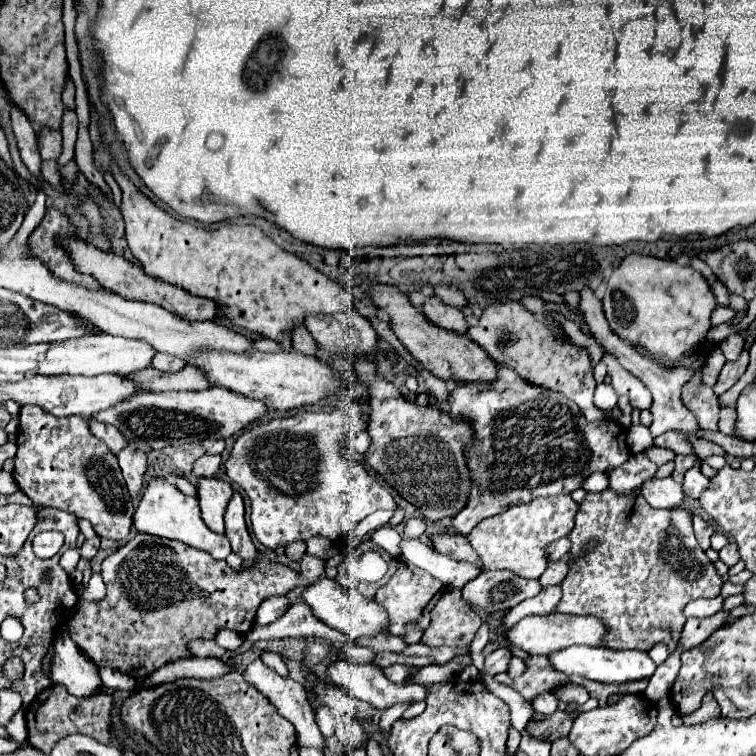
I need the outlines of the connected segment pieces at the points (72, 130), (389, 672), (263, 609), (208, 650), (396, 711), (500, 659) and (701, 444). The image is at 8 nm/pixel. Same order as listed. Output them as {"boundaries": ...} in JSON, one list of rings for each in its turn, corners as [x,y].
{"boundaries":[[[[65,107],[62,118],[61,132],[63,137],[62,158],[60,158],[60,166],[68,164],[74,158],[76,144],[76,130],[78,130],[78,118],[76,112],[72,108]]],[[[394,664],[394,666],[384,668],[384,674],[394,682],[402,682],[406,678],[408,670],[410,670],[410,666],[406,666],[406,664]]],[[[280,596],[280,598],[272,598],[272,600],[264,600],[256,612],[256,622],[258,624],[272,624],[276,622],[280,616],[284,616],[284,612],[290,608],[288,598]]],[[[192,640],[192,642],[188,644],[188,650],[190,650],[192,656],[202,658],[221,658],[226,654],[226,650],[224,650],[224,648],[218,648],[218,646],[214,644],[214,640]]],[[[398,702],[398,704],[394,704],[394,706],[390,706],[390,708],[386,708],[386,710],[382,712],[378,726],[384,730],[384,734],[388,734],[388,728],[404,714],[404,710],[406,710],[408,706],[410,706],[410,702]]],[[[498,648],[498,650],[494,650],[492,654],[486,656],[482,674],[494,676],[494,674],[498,674],[498,672],[506,672],[510,658],[512,658],[512,652],[510,652],[508,648]]],[[[686,434],[686,436],[688,436],[688,440],[692,442],[694,452],[696,452],[700,458],[708,458],[710,454],[722,454],[722,456],[726,456],[726,452],[724,452],[724,448],[722,448],[722,446],[718,446],[718,444],[714,444],[714,442],[710,442],[710,440],[696,438],[696,436],[692,436],[692,434]]]]}

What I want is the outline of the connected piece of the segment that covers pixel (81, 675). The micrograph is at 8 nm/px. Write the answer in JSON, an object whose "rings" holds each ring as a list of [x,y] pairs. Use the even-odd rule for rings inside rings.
{"rings":[[[62,624],[56,630],[54,638],[54,656],[50,662],[50,680],[52,684],[62,684],[74,696],[90,696],[100,688],[98,666],[88,660],[88,656],[76,648],[68,624]]]}

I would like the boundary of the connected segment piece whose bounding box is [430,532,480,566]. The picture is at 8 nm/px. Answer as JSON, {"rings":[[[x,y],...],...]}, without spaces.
{"rings":[[[436,532],[430,538],[432,538],[432,544],[434,544],[434,548],[438,552],[448,554],[450,558],[468,560],[468,562],[480,566],[480,560],[478,560],[476,552],[472,550],[472,546],[468,544],[466,536],[462,536],[462,534],[448,534],[448,532]]]}

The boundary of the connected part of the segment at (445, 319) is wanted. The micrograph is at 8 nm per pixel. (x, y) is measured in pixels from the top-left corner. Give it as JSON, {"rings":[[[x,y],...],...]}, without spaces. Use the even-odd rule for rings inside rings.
{"rings":[[[428,296],[424,300],[424,308],[422,310],[428,316],[428,320],[434,322],[436,326],[440,326],[440,328],[462,332],[462,334],[468,330],[464,314],[458,308],[444,304],[438,296]]]}

